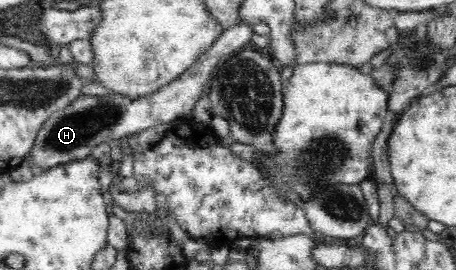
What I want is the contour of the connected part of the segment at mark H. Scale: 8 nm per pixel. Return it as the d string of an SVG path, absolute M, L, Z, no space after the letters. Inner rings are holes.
M242 19L227 27L215 40L214 45L177 80L171 81L150 95L135 98L117 93L104 95L104 97L81 95L64 109L54 112L44 124L42 131L38 133L34 149L27 156L28 160L34 162L35 171L33 173L58 164L86 159L90 156L91 149L98 147L104 141L120 143L129 136L137 135L149 127L170 123L180 117L189 118L218 61L230 53L234 54L234 51L238 51L238 49L250 47L252 41L254 41L253 25Z

